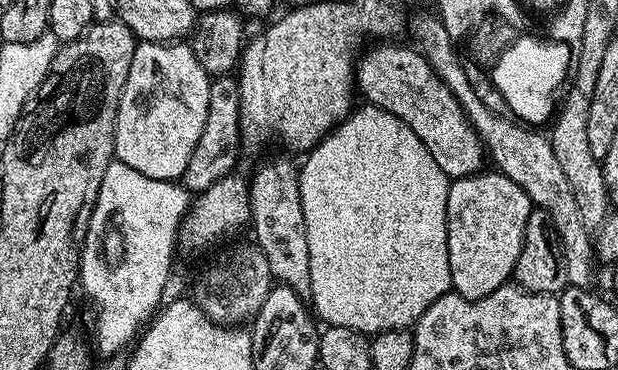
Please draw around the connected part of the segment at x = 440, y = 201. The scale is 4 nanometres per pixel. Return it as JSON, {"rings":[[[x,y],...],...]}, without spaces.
{"rings":[[[362,105],[362,108],[351,110],[346,118],[333,128],[309,152],[310,155],[303,161],[298,171],[298,197],[302,210],[302,228],[306,234],[308,245],[308,273],[310,274],[308,296],[314,302],[312,311],[323,324],[332,327],[347,327],[359,333],[377,333],[380,331],[393,331],[406,329],[417,320],[434,299],[445,295],[451,290],[450,270],[446,264],[446,248],[444,246],[444,214],[446,205],[446,189],[448,177],[432,161],[428,149],[416,137],[404,121],[400,121],[392,113],[379,107]]]}

